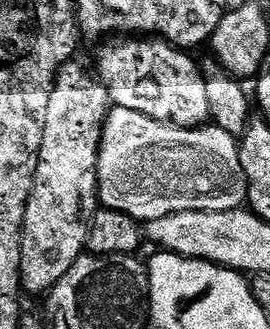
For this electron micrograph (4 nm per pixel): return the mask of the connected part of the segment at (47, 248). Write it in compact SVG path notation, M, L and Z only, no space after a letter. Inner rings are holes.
M71 60L60 68L52 88L52 100L48 100L48 120L44 120L44 140L38 153L36 180L32 184L32 196L24 212L24 232L20 252L22 288L27 295L45 296L72 268L72 264L86 250L86 234L90 222L100 208L98 200L98 149L102 143L102 126L112 109L110 93L93 73L90 74Z

